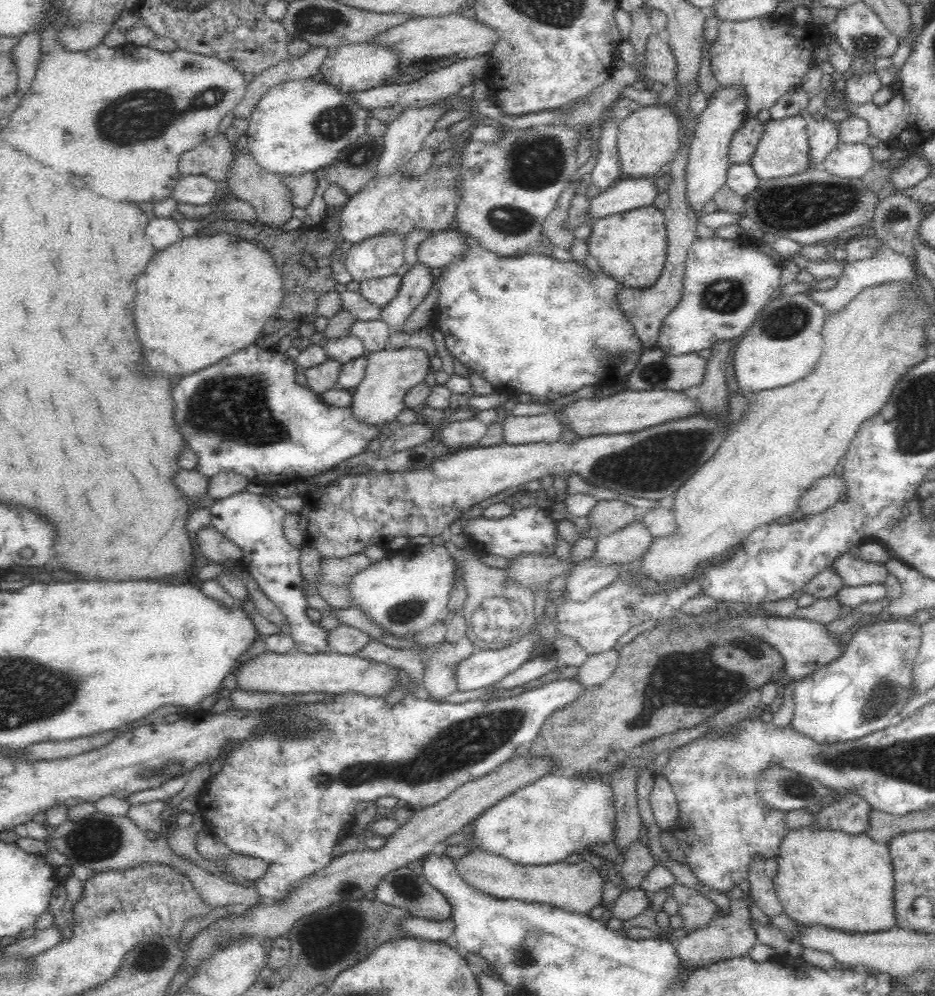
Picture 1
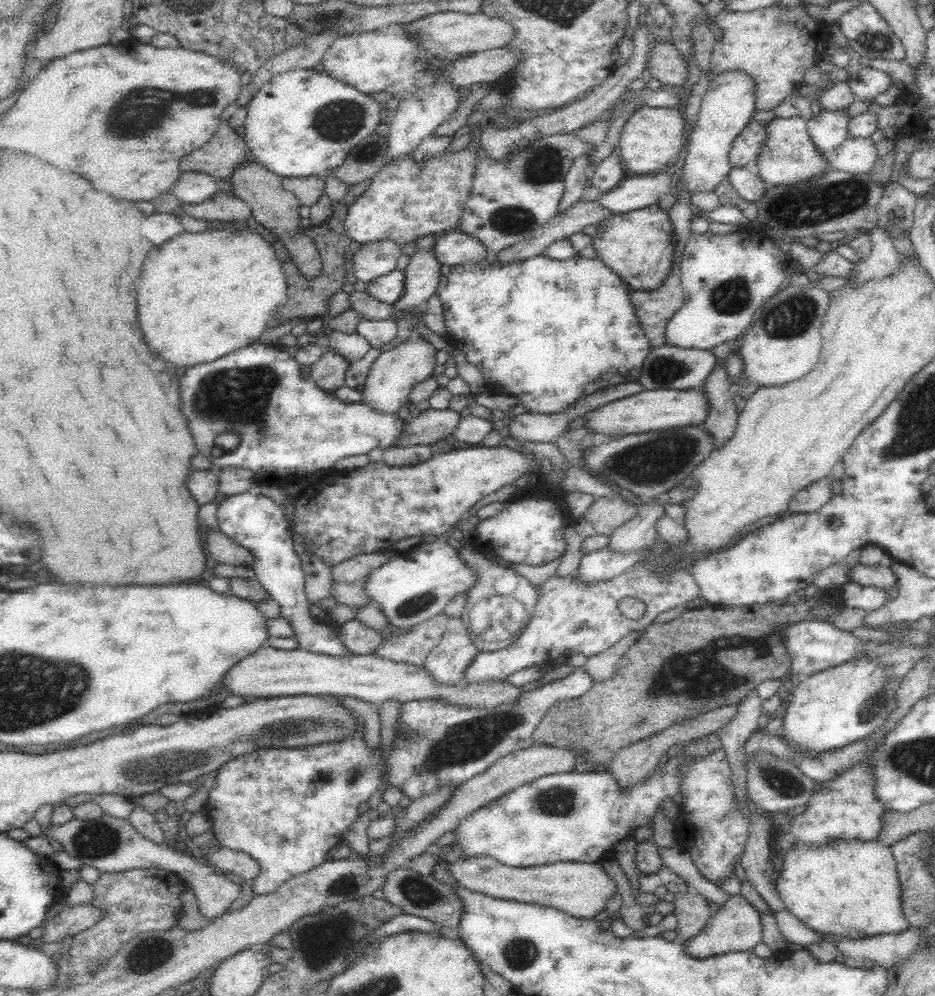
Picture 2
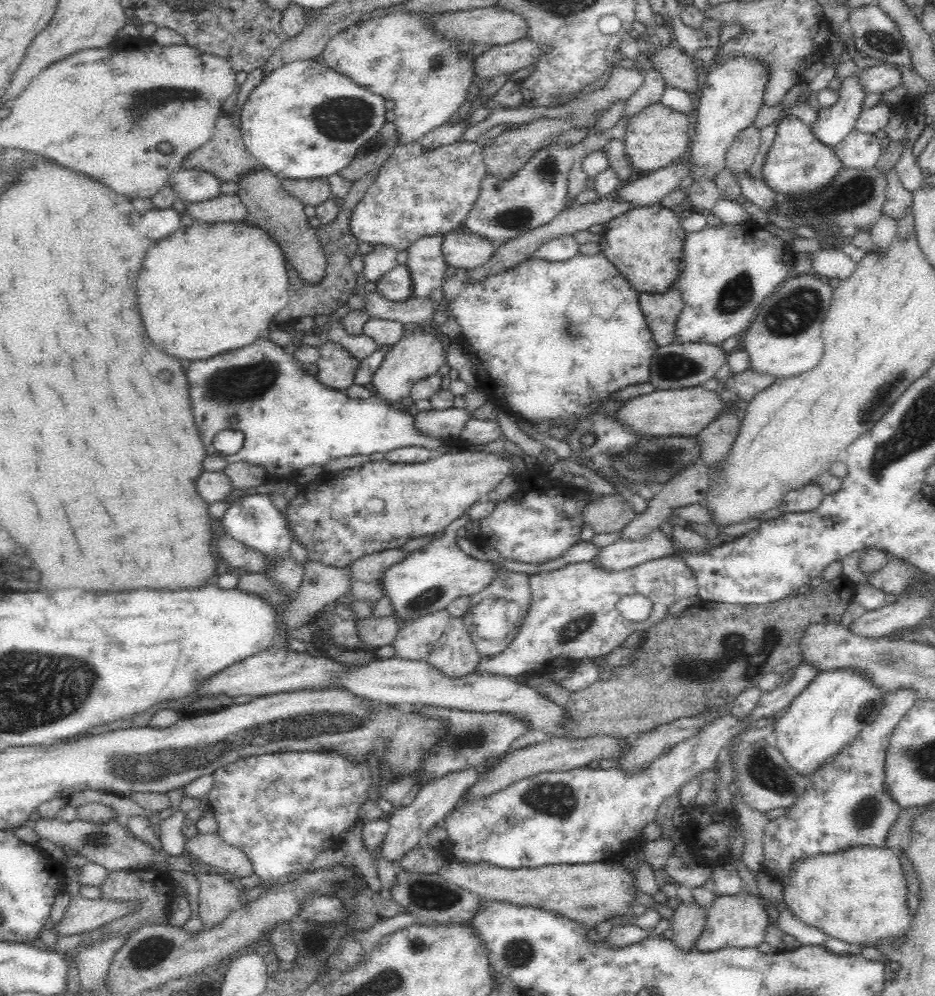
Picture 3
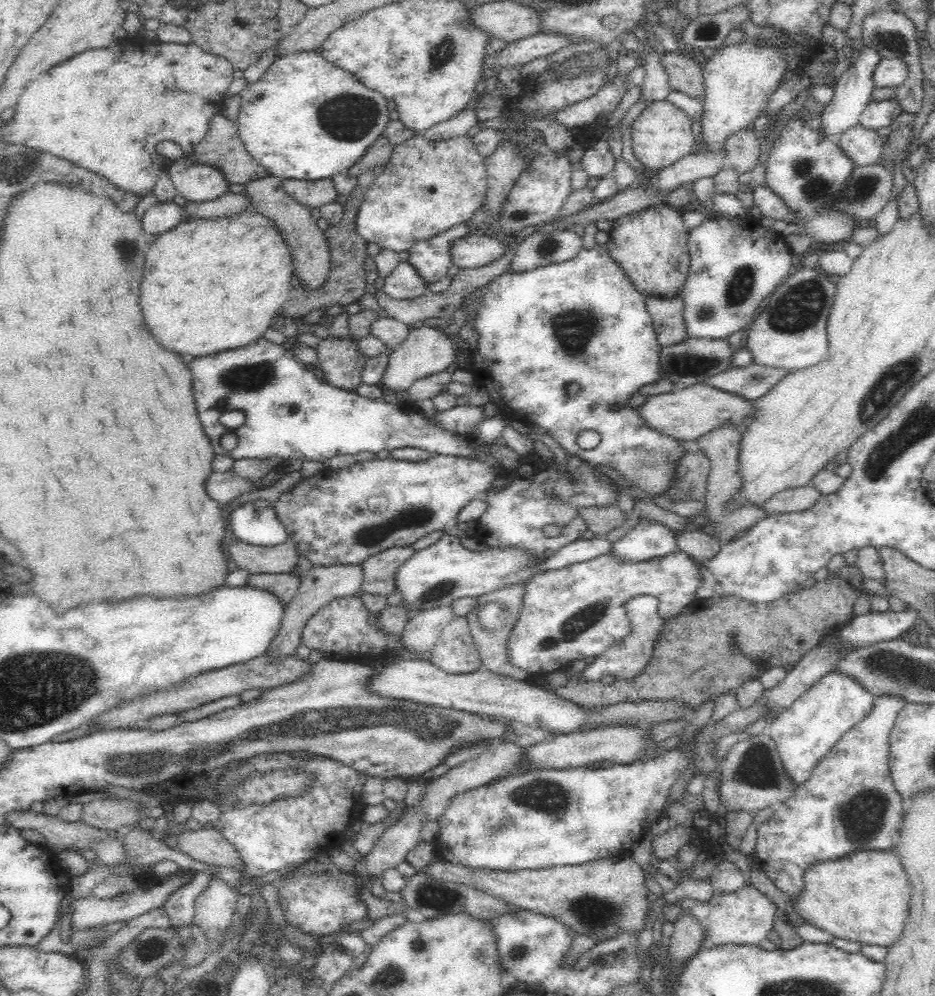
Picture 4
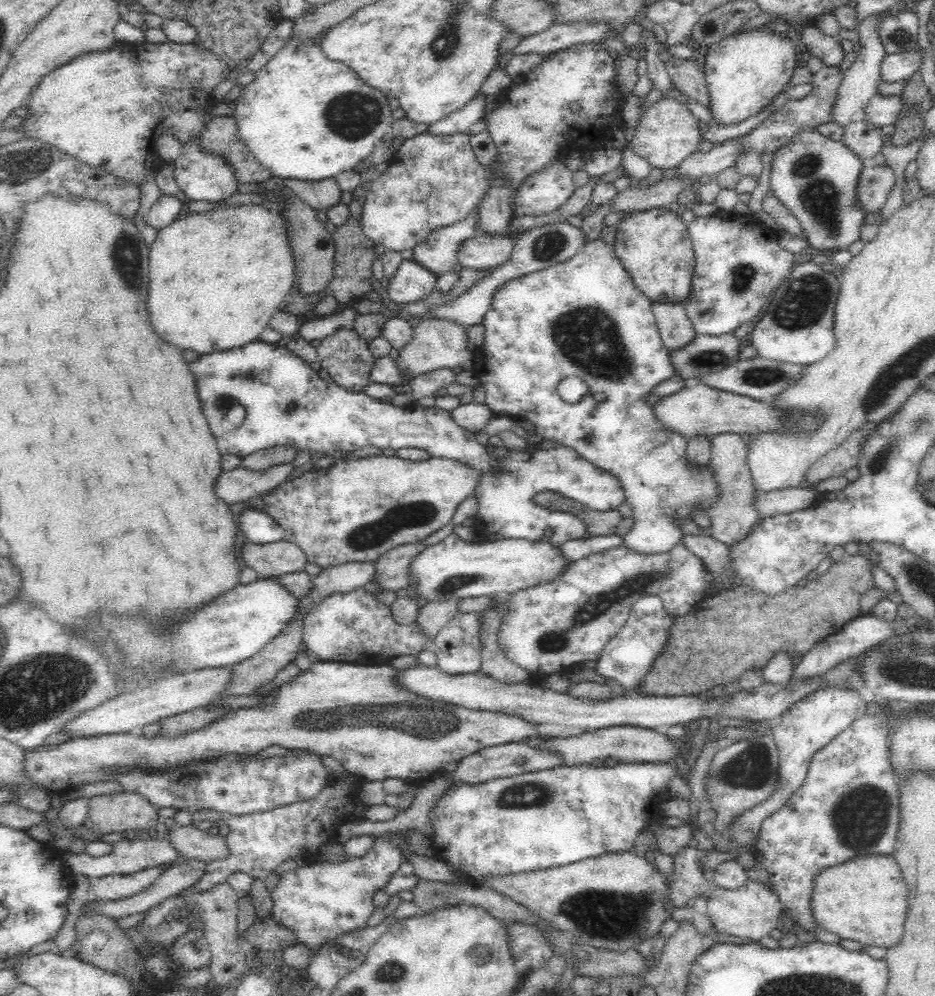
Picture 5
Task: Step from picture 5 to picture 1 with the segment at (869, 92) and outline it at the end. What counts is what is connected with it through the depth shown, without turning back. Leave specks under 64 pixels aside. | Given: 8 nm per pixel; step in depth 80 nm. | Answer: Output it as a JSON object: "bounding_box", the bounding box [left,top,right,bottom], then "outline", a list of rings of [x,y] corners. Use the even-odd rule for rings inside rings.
{"bounding_box":[803,113,839,168],"outline":[[[803,113],[806,119],[811,168],[821,167],[823,160],[839,145],[837,124],[826,117],[817,121],[809,113]]]}

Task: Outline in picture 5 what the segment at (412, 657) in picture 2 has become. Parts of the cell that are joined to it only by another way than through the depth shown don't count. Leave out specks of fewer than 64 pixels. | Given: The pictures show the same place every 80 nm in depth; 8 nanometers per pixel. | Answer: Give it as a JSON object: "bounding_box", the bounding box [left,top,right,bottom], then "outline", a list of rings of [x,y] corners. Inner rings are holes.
{"bounding_box":[415,598,460,640],"outline":[[[444,598],[424,603],[415,623],[423,630],[423,634],[433,640],[448,621],[459,613],[459,600],[460,598]]]}

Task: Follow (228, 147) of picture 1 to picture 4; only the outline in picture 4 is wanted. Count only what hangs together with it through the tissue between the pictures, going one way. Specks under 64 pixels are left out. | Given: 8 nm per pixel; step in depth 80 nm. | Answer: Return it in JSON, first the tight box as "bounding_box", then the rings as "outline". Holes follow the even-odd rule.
{"bounding_box":[190,113,269,184],"outline":[[[218,113],[211,115],[208,132],[204,136],[202,142],[198,142],[190,156],[194,157],[193,162],[200,164],[211,164],[211,166],[218,166],[218,170],[222,172],[231,184],[249,183],[250,180],[268,176],[269,172],[266,168],[260,166],[254,157],[245,149],[242,139],[238,132],[237,123]]]}

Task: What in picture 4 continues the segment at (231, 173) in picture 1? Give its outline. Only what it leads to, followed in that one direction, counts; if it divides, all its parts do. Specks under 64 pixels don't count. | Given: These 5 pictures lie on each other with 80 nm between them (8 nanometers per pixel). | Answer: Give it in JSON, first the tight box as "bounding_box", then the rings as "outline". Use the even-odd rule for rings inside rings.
{"bounding_box":[244,174,331,291],"outline":[[[269,174],[244,183],[244,194],[251,200],[247,210],[263,214],[266,218],[271,218],[271,222],[275,222],[275,227],[289,248],[294,264],[294,275],[306,290],[319,291],[322,284],[326,284],[331,270],[331,253],[327,237],[318,228],[316,219],[310,215],[311,207],[300,204],[294,197],[291,197],[283,189],[282,181],[280,177]]]}

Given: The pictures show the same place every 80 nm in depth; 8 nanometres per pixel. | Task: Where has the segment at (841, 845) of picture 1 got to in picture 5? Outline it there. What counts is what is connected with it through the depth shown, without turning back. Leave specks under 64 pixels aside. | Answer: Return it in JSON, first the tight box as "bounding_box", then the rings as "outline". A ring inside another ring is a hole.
{"bounding_box":[810,854,909,948],"outline":[[[891,854],[854,857],[828,867],[814,876],[810,906],[817,926],[841,939],[856,940],[863,946],[890,948],[903,937],[909,905],[909,889]]]}

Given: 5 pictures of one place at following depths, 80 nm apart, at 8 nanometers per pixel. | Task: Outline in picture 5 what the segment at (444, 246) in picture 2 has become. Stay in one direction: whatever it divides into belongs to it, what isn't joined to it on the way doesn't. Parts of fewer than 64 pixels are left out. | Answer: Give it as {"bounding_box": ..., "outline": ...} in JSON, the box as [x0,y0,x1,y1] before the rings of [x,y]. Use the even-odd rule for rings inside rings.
{"bounding_box":[457,233,514,271],"outline":[[[478,233],[462,242],[457,262],[465,268],[479,271],[496,269],[505,264],[513,251],[514,242],[506,235]]]}

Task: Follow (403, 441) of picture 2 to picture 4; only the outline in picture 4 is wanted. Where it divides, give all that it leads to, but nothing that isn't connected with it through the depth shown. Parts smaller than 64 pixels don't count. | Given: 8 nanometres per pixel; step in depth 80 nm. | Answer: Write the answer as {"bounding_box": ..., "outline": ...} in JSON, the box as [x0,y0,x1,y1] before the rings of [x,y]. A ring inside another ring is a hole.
{"bounding_box":[432,405,484,434],"outline":[[[469,405],[438,411],[432,417],[432,423],[460,434],[470,434],[471,430],[475,429],[484,420],[482,408]]]}

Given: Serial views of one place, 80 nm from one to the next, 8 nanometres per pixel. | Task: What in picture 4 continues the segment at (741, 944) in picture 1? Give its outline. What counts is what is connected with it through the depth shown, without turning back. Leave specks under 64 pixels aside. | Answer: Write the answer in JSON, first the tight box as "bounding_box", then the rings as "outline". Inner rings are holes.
{"bounding_box":[705,884,777,946],"outline":[[[747,884],[737,892],[720,893],[715,892],[714,896],[707,902],[709,913],[705,920],[707,927],[706,940],[710,946],[718,944],[760,944],[767,938],[767,932],[773,929],[772,922],[776,917],[777,906],[761,894],[752,884]]]}

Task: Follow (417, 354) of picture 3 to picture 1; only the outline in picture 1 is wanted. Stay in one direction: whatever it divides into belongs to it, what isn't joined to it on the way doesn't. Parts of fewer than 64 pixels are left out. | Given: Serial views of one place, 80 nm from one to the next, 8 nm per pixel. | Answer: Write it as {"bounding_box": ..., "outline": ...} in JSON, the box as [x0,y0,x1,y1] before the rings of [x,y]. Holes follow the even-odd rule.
{"bounding_box":[349,348,432,424],"outline":[[[400,348],[400,349],[385,349],[382,351],[372,352],[367,354],[368,360],[365,368],[364,378],[355,386],[352,395],[352,402],[349,405],[352,407],[352,415],[360,421],[367,424],[382,424],[391,423],[397,420],[397,416],[406,408],[404,405],[404,397],[406,393],[416,384],[424,381],[424,378],[432,370],[430,366],[429,353],[424,353],[420,349]]]}

